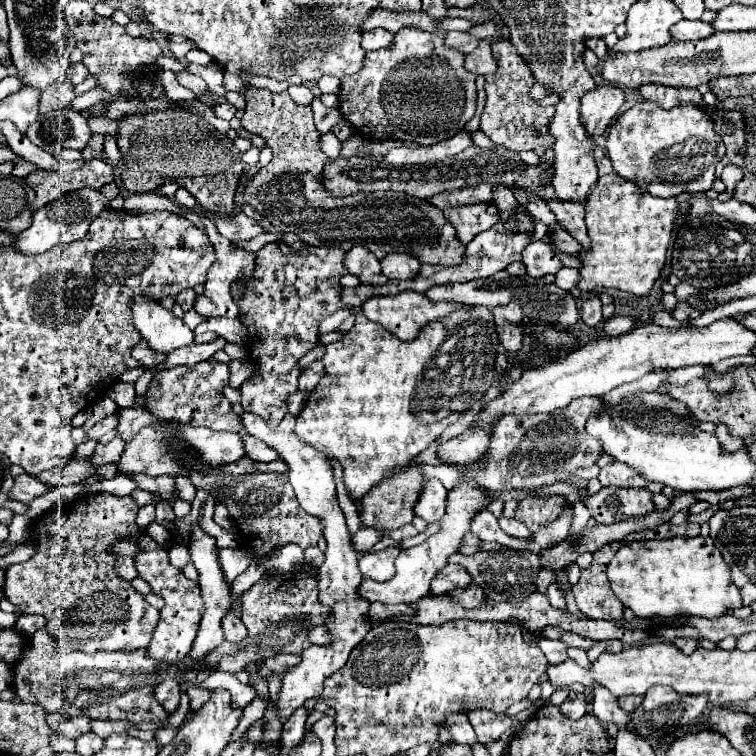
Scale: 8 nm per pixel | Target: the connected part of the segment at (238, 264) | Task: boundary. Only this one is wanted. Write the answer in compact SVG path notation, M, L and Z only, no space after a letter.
M203 219L203 227L205 227L205 233L207 233L209 241L215 247L217 261L209 267L207 281L203 285L203 293L197 295L193 309L199 315L207 317L207 319L211 319L211 317L237 317L239 315L239 307L235 305L235 301L231 297L231 283L237 279L239 273L243 273L243 279L247 279L253 273L253 269L255 269L255 253L249 253L249 251L243 251L243 249L233 247L229 239L225 239L225 237L219 235L219 231L215 229L215 225L213 225L211 219Z

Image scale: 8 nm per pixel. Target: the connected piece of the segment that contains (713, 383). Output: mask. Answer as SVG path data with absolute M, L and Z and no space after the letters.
M705 373L705 377L709 379L709 387L715 395L723 395L723 393L729 393L733 391L733 379L729 373Z

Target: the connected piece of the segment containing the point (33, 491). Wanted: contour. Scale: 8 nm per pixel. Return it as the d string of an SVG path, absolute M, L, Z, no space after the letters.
M23 473L23 475L15 477L13 489L9 493L9 499L15 499L15 501L21 501L21 503L29 503L31 499L43 495L45 491L49 491L49 485L43 485L41 481L37 481L37 477Z

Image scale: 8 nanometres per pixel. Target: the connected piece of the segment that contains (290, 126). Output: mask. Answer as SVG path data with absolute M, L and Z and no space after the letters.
M247 87L241 93L247 103L245 115L241 117L241 125L251 133L261 135L273 151L271 163L267 167L261 167L255 175L249 177L243 197L251 207L255 207L263 217L267 217L273 227L277 227L283 233L295 233L307 245L335 245L341 247L343 251L361 245L373 251L377 259L383 259L387 253L407 253L417 257L421 263L429 265L455 267L463 263L465 245L459 243L457 231L453 231L453 225L443 217L443 211L429 205L425 199L409 197L405 193L355 193L351 197L335 199L323 191L317 177L323 171L321 167L331 159L319 149L321 133L317 131L313 111L309 105L297 105L287 91L271 93L267 89Z

